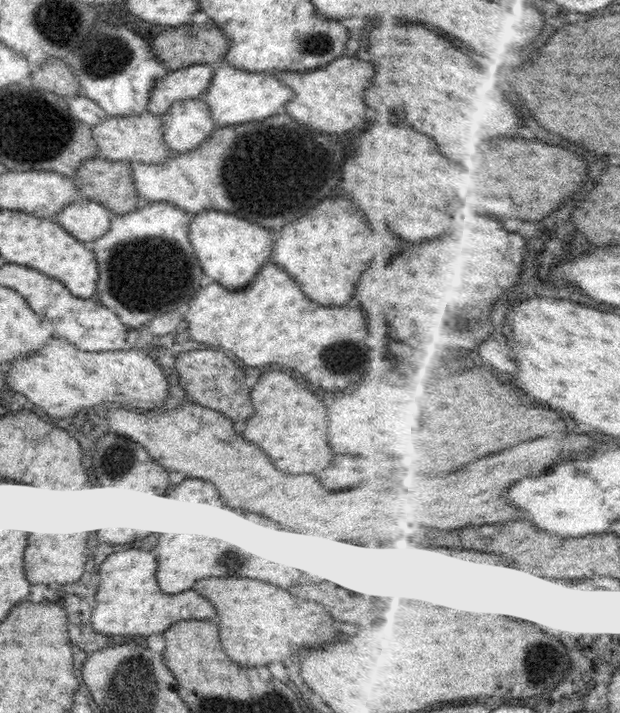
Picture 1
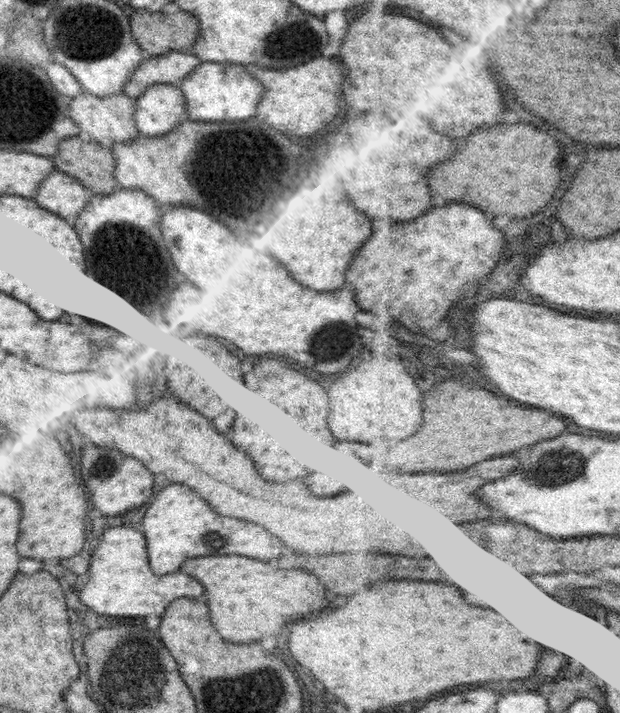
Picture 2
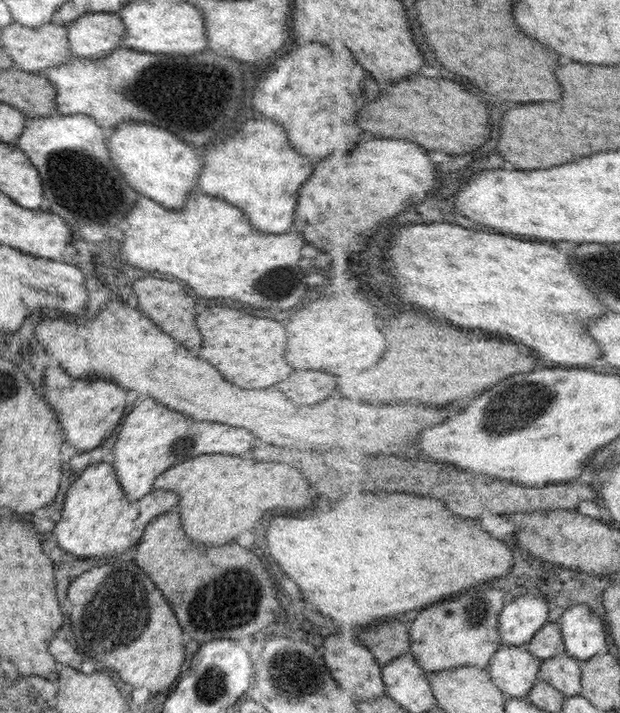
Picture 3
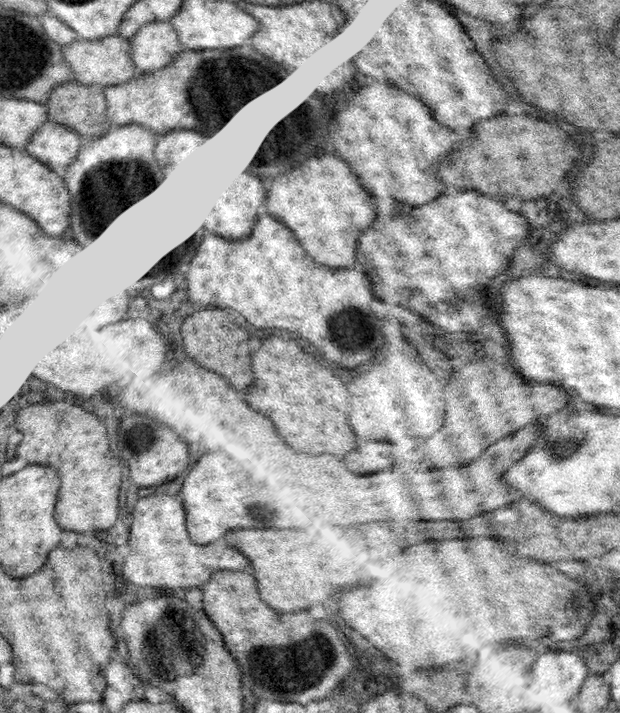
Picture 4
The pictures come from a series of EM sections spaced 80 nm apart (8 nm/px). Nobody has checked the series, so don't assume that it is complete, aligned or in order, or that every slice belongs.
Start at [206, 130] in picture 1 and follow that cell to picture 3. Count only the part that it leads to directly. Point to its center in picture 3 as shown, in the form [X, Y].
[91, 36]

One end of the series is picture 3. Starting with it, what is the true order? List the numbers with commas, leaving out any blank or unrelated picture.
3, 2, 4, 1

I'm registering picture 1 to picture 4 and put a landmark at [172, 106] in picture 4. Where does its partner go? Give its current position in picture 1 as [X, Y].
[195, 185]

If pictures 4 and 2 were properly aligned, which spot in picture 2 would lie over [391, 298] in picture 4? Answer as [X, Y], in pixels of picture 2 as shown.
[382, 310]

